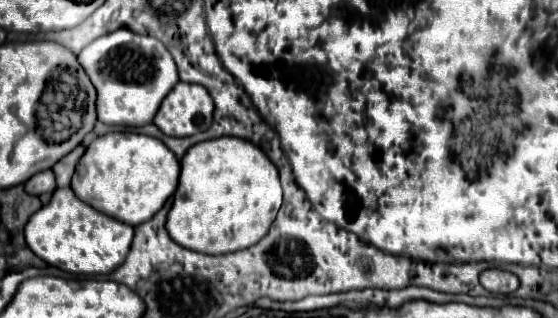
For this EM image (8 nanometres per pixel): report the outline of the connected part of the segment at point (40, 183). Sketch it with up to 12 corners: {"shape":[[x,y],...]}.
{"shape":[[53,170],[35,174],[25,182],[29,194],[53,192]]}

